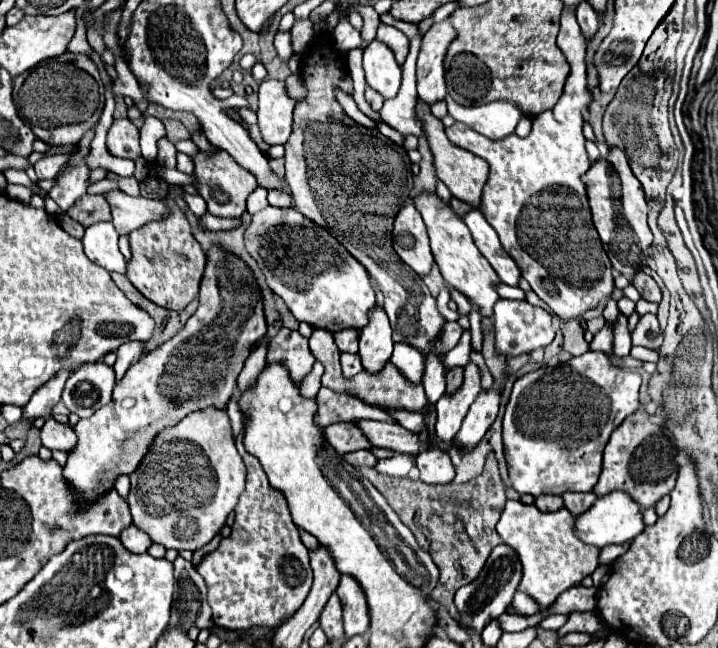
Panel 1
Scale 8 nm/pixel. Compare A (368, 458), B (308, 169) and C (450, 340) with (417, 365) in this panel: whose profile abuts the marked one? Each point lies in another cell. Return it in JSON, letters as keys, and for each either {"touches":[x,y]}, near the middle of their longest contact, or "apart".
{"A":"apart","B":{"touches":[412,347]},"C":"apart"}

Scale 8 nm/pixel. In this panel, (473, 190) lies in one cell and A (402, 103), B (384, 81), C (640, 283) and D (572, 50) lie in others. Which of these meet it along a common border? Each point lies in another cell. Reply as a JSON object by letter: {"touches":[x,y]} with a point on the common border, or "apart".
{"A":{"touches":[416,111]},"B":"apart","C":"apart","D":{"touches":[474,155]}}

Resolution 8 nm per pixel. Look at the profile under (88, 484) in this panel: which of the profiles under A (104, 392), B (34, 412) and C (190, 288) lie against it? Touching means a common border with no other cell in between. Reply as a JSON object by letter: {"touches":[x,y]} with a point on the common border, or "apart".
{"A":{"touches":[102,406]},"B":"apart","C":{"touches":[202,275]}}

